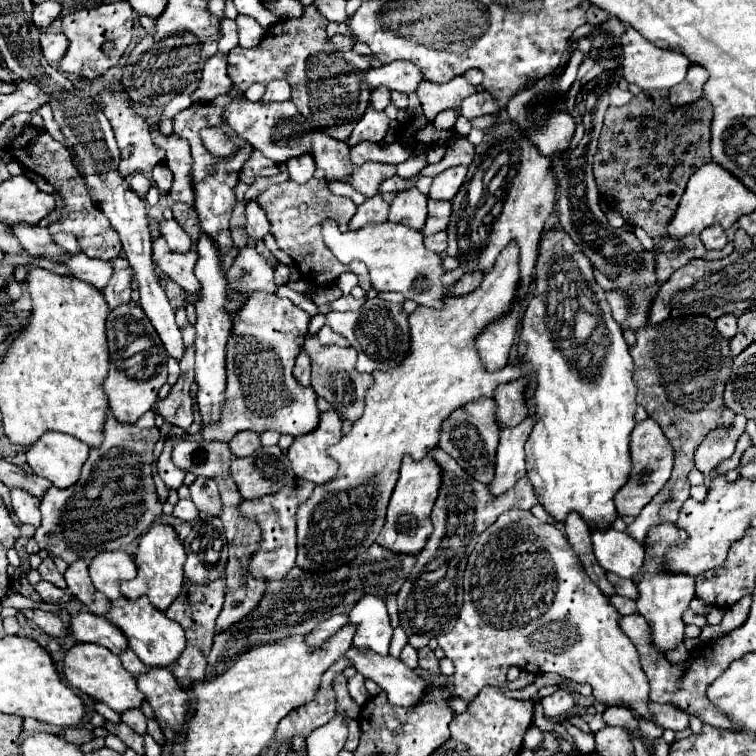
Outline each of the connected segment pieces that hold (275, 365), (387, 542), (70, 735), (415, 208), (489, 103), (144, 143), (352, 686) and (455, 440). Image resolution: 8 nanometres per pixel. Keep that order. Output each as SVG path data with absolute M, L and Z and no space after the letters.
M252 292L242 308L234 314L234 324L228 336L228 348L226 348L226 402L220 414L220 420L216 424L204 424L204 440L220 440L228 442L234 434L242 430L252 430L252 432L266 432L274 430L278 434L290 434L290 436L300 436L306 432L312 432L318 426L318 408L316 408L316 392L312 388L302 386L292 370L294 370L294 360L306 340L306 330L308 330L310 316L300 310L296 304L292 304L288 298L276 298L274 294L268 292Z
M404 456L402 466L400 466L400 478L396 482L396 488L392 492L388 512L386 512L386 522L384 528L378 536L378 544L386 546L388 550L400 552L400 554L418 554L430 532L432 532L432 522L430 522L430 510L434 506L434 500L438 496L440 488L440 468L438 464L426 456L420 462L414 462L410 456Z
M66 728L62 738L68 742L74 742L74 744L84 744L84 742L90 742L94 736L86 728Z
M416 188L396 192L396 198L390 204L388 220L404 224L408 228L422 230L426 220L426 202L428 202L428 196L424 196Z
M476 92L468 98L464 98L462 106L460 106L460 114L466 116L468 120L472 120L476 116L484 116L484 114L496 114L498 110L500 110L500 104L490 92Z
M116 85L108 89L104 89L99 92L98 97L100 99L101 110L104 110L104 114L108 116L110 124L112 124L112 130L116 134L116 140L118 140L118 148L120 148L120 174L126 176L126 174L132 174L132 172L150 172L158 162L164 160L164 150L156 148L152 144L152 138L148 136L148 124L142 120L142 116L138 112L132 112L132 108L128 108L128 98L125 96L124 88L122 85Z
M354 674L354 676L348 680L348 692L350 692L350 696L356 700L358 706L364 706L366 700L370 698L370 694L368 694L366 688L364 688L364 676L360 676L360 674Z
M480 398L474 400L472 404L466 404L464 408L458 408L444 420L442 430L440 430L440 442L438 446L448 452L472 478L476 478L482 484L488 484L494 476L494 456L496 456L496 446L498 446L498 434L500 428L494 422L494 412L496 404L492 398Z

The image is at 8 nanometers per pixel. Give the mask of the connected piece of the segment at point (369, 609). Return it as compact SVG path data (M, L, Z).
M364 594L348 612L348 616L350 622L356 624L354 646L370 648L376 654L388 654L392 626L382 598L374 594Z

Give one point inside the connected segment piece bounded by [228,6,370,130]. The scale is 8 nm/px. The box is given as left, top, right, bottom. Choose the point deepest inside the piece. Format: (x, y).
(326, 89)

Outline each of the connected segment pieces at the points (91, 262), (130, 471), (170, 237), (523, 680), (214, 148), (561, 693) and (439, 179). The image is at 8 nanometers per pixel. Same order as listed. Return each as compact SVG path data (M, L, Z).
M82 252L76 254L76 256L64 254L64 260L50 260L50 262L66 266L72 276L90 282L98 290L102 290L106 286L106 282L110 280L110 276L112 276L112 266L108 262L96 260L96 258L88 258Z
M108 414L104 422L104 444L90 448L80 480L72 488L50 486L40 498L42 524L34 534L38 546L72 564L80 556L92 560L100 552L120 550L144 534L154 518L162 514L152 480L154 444L158 440L160 430L156 426L140 430L134 424L120 424Z
M174 218L160 222L160 234L168 242L172 252L190 252L192 250L190 236L180 228L180 224Z
M522 670L521 676L519 676L515 681L508 682L507 687L510 690L517 690L526 687L528 684L531 684L535 679L535 674L528 673L525 670Z
M206 128L206 130L202 130L202 140L204 140L206 148L212 154L218 154L220 158L232 156L236 152L236 146L228 140L228 136L220 128Z
M558 688L554 694L542 698L540 704L544 708L546 718L564 718L574 708L574 700L572 700L570 692L564 688Z
M456 166L456 168L448 168L442 174L434 176L428 196L432 200L452 200L466 178L466 172L468 172L466 166Z

